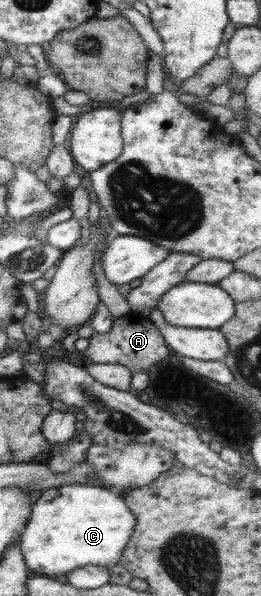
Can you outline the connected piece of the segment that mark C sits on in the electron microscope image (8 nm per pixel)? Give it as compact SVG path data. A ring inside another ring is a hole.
M65 484L41 492L19 547L27 567L36 575L62 579L67 572L86 565L110 568L119 564L136 523L124 496L102 486Z

